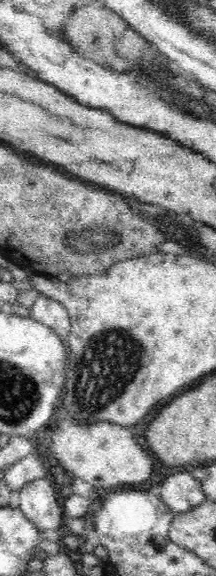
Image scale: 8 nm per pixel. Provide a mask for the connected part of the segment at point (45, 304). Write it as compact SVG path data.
M39 294L31 306L31 317L51 327L64 340L69 337L70 316L59 301Z

